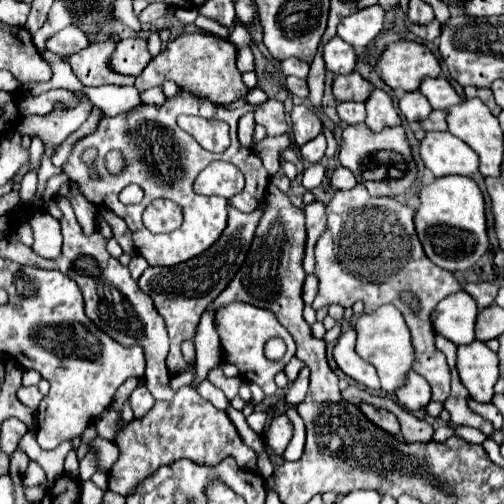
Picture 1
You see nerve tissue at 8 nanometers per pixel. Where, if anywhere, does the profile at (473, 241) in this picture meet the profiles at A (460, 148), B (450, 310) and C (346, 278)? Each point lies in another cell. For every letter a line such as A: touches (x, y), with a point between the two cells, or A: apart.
A: touches (452, 174)
B: apart
C: touches (422, 246)

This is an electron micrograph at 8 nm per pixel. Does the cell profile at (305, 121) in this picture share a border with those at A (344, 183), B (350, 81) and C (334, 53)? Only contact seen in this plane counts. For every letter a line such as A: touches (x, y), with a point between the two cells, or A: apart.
A: apart
B: apart
C: apart

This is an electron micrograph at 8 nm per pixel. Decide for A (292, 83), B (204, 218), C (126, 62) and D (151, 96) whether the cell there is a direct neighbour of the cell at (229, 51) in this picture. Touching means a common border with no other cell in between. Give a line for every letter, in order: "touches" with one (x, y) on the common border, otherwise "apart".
A: apart
B: touches (192, 92)
C: touches (144, 66)
D: touches (151, 87)

